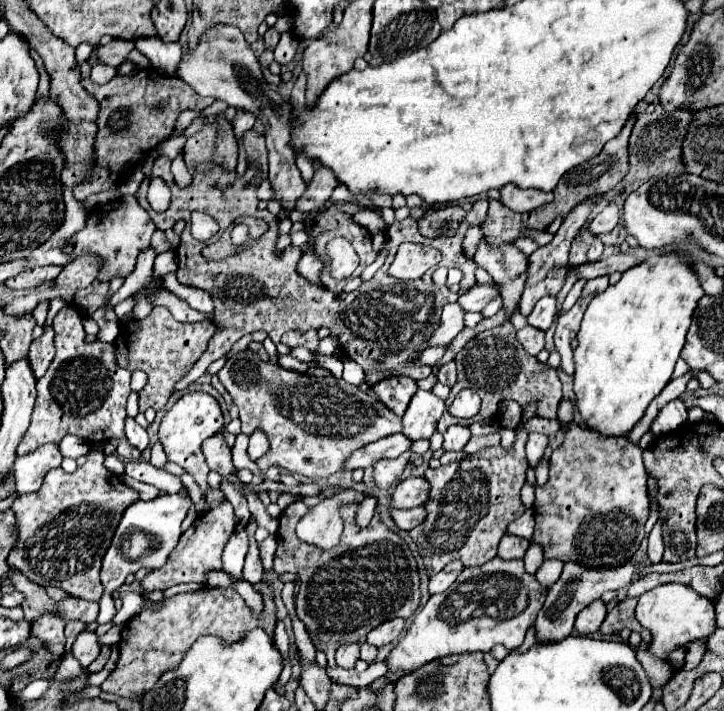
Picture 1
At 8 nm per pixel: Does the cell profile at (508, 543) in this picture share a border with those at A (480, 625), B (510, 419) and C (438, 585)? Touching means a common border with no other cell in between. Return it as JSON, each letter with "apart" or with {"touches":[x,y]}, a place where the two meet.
{"A":{"touches":[508,559]},"B":"apart","C":"apart"}

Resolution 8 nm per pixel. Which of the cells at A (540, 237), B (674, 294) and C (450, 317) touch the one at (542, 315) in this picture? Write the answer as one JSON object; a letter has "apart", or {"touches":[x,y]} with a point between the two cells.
{"A":"apart","B":"apart","C":"apart"}

